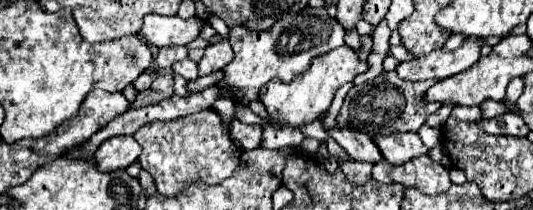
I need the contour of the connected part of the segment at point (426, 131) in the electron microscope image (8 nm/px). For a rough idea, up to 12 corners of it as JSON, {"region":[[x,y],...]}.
{"region":[[422,126],[418,130],[428,148],[438,146],[442,140],[440,128]]}

